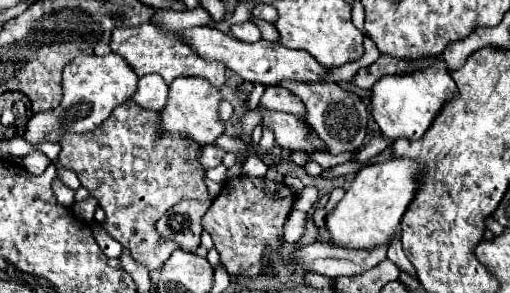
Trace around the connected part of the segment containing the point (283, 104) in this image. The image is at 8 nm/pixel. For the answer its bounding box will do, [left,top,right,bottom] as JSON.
[260,85,306,121]

